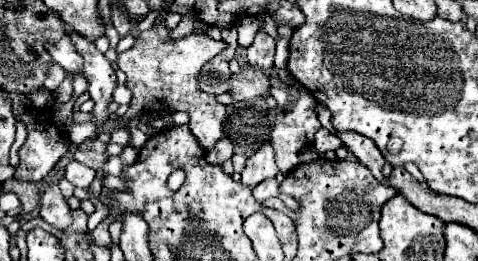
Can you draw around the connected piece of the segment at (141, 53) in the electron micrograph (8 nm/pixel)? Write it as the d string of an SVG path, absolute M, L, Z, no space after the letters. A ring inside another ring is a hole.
M155 24L153 28L141 32L139 38L135 38L135 46L121 52L117 58L119 68L127 74L125 86L133 94L131 102L129 102L129 110L123 116L107 120L101 126L95 125L91 121L73 123L69 128L69 141L79 145L90 138L94 132L111 132L111 128L115 128L115 124L131 122L143 110L151 110L151 112L181 110L181 112L189 114L189 128L197 136L199 144L205 150L211 150L215 146L215 142L225 136L223 134L225 106L213 94L201 92L201 88L197 88L197 76L199 76L203 64L209 62L213 56L217 56L225 46L227 44L223 40L215 42L207 34L189 34L183 38L173 38L171 30L161 24Z

